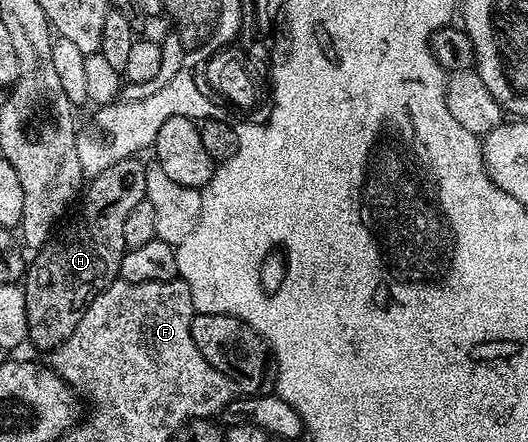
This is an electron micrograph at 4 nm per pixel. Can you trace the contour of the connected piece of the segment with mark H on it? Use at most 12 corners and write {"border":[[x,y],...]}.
{"border":[[134,157],[85,186],[24,274],[29,344],[52,351],[113,281],[146,200]]}

